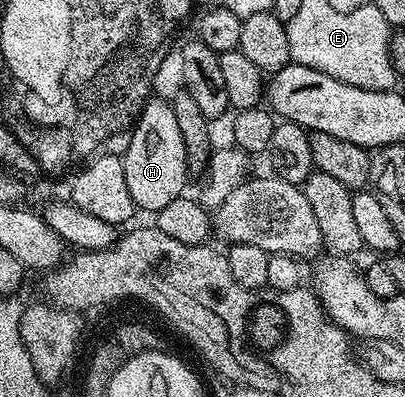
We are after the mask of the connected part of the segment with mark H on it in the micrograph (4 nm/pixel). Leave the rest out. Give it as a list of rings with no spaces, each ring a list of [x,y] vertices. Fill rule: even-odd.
[[[149,99],[139,117],[135,121],[135,129],[129,140],[129,146],[122,154],[126,171],[126,187],[130,191],[130,199],[134,199],[137,210],[155,215],[159,209],[166,207],[173,199],[178,199],[185,192],[184,184],[190,180],[188,160],[186,159],[186,143],[182,143],[182,131],[178,127],[178,115],[174,115],[171,104],[163,99]]]

